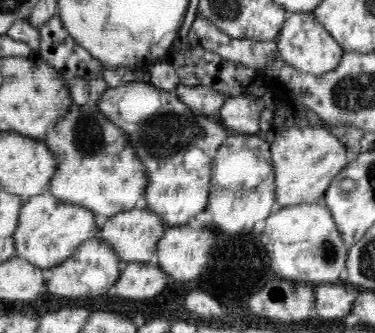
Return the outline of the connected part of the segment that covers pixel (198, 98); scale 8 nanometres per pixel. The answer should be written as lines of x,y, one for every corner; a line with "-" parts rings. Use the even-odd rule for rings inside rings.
179,84
174,93
180,98
180,101
191,109
194,113
205,115
206,117
217,117
222,104
227,97
221,91
212,87
196,85

